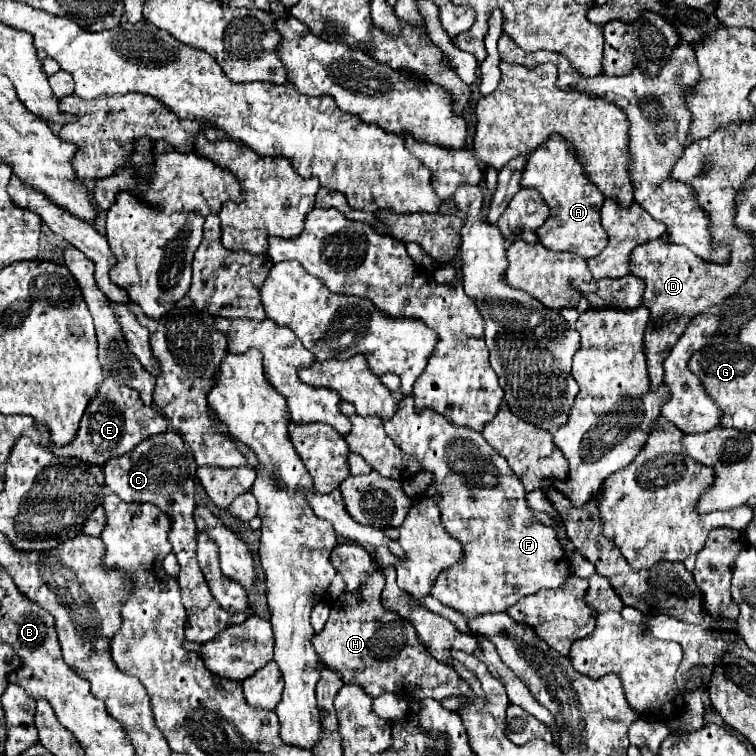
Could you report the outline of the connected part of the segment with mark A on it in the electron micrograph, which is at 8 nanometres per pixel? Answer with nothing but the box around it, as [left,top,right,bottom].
[520,134,608,260]

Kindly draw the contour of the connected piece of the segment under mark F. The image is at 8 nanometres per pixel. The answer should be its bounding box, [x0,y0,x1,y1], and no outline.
[384,396,570,618]

